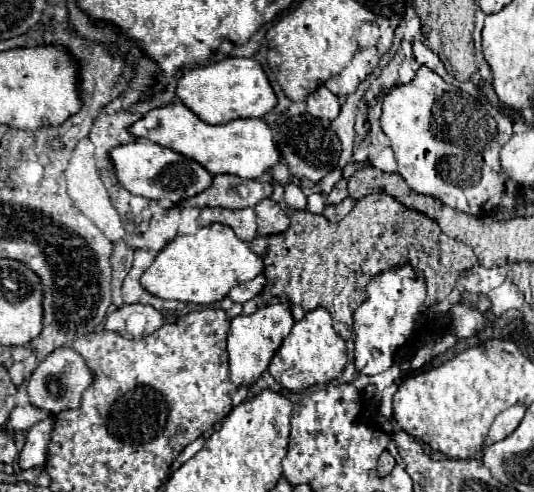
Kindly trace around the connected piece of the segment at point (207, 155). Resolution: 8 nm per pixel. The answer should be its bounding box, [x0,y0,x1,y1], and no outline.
[130,103,282,179]

